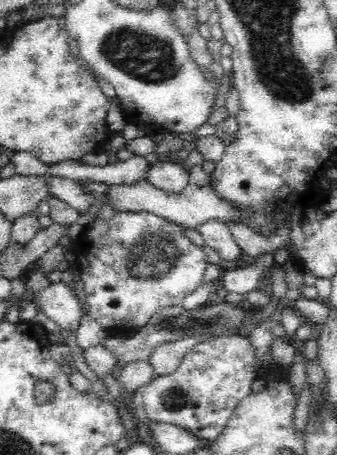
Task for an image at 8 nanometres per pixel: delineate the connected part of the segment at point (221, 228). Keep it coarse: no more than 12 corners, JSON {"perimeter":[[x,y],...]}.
{"perimeter":[[209,220],[196,226],[222,260],[240,259],[242,249],[228,224]]}

